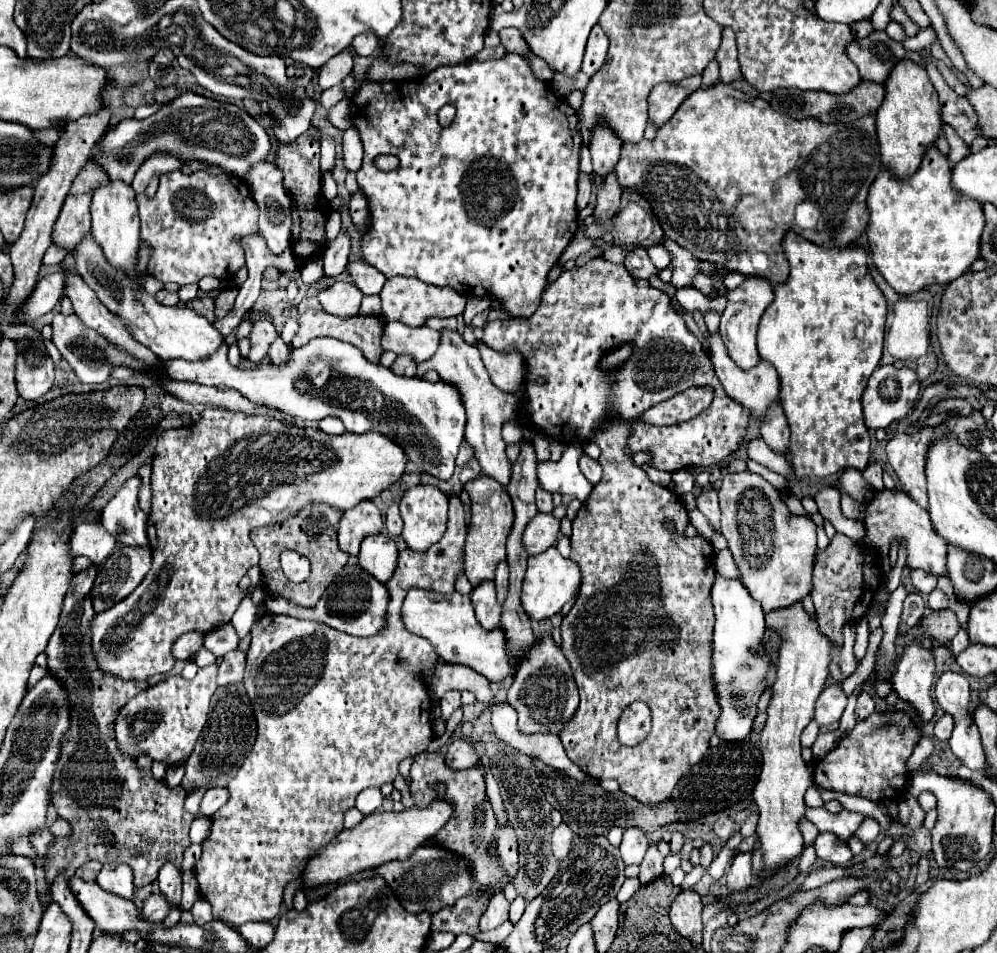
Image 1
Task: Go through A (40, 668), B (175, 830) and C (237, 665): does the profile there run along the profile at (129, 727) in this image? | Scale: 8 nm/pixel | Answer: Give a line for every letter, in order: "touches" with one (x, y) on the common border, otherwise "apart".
A: apart
B: touches (115, 721)
C: touches (216, 675)

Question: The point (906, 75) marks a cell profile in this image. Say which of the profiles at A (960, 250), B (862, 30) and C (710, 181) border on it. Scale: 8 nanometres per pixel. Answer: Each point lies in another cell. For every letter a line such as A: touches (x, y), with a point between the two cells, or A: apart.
A: touches (913, 173)
B: apart
C: touches (877, 141)

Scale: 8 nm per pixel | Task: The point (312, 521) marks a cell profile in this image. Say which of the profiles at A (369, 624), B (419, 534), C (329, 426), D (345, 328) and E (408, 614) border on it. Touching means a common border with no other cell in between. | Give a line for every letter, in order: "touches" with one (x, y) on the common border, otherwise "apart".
A: touches (318, 600)
B: apart
C: apart
D: apart
E: apart

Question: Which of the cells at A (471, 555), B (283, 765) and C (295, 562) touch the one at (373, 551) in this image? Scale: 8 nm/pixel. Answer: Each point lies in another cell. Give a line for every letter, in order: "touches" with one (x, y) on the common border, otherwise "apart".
A: apart
B: touches (395, 568)
C: apart

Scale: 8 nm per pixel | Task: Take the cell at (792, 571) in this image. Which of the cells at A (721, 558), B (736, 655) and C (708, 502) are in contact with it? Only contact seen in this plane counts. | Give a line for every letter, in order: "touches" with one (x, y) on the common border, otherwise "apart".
A: touches (734, 562)
B: touches (751, 595)
C: touches (719, 509)

